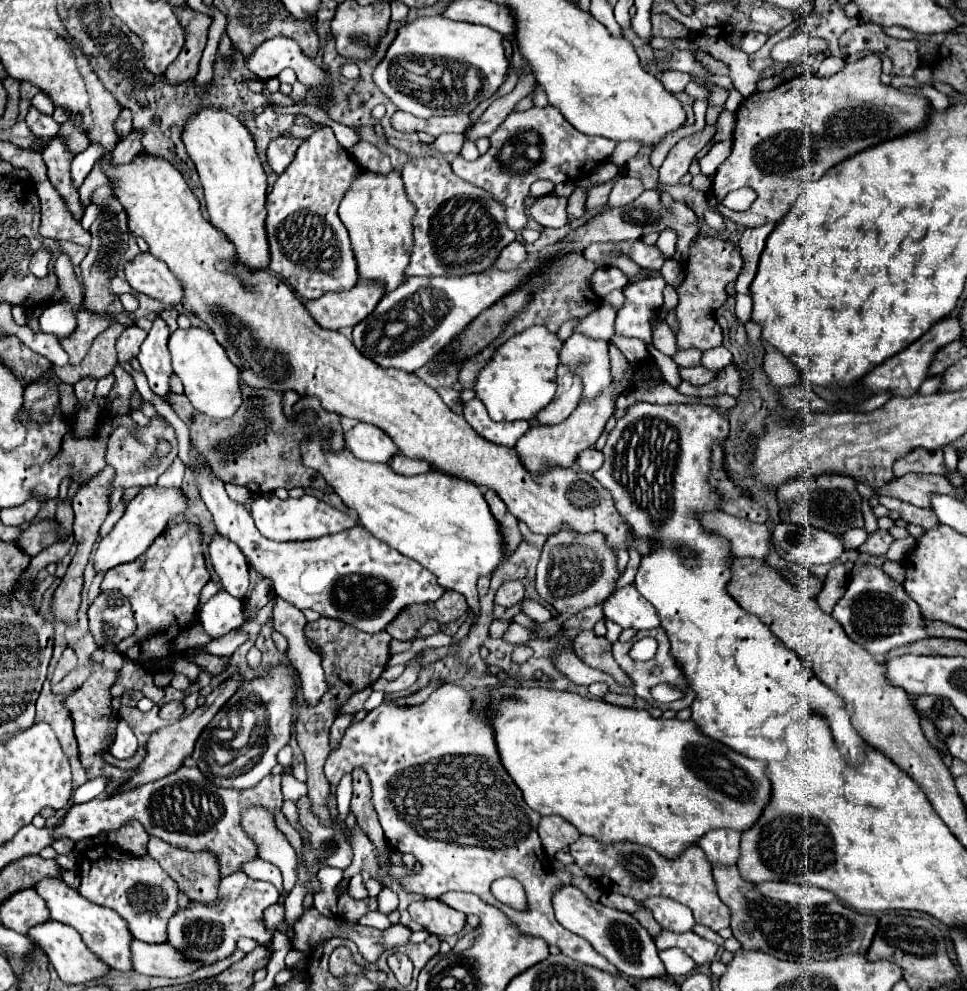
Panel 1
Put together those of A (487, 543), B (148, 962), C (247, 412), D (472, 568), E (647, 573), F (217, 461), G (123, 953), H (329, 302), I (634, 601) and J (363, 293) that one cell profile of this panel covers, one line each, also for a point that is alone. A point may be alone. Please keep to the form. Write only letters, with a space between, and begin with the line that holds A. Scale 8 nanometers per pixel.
A D
B
C F
E
G
H J
I

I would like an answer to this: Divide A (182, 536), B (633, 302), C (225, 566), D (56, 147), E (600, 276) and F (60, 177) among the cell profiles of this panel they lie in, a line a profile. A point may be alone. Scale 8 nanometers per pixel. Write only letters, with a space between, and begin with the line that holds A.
A
B
C
D F
E

